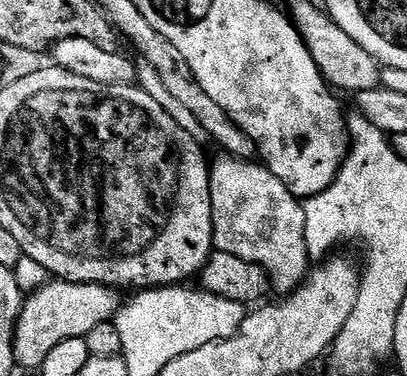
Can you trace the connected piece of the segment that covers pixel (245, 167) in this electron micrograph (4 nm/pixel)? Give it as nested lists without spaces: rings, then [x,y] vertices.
[[[223,157],[210,166],[213,247],[258,264],[268,273],[271,289],[280,293],[277,295],[287,296],[310,273],[306,216],[301,199],[294,197],[290,188],[259,161]]]

